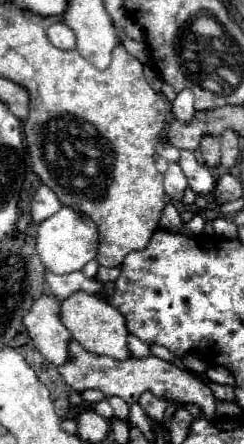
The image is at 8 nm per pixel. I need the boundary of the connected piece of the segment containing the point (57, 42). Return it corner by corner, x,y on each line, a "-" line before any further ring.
61,21
53,23
47,29
47,37
59,49
73,49
75,47
75,35
73,35
73,31
69,31
69,27
65,27
65,23
61,23

